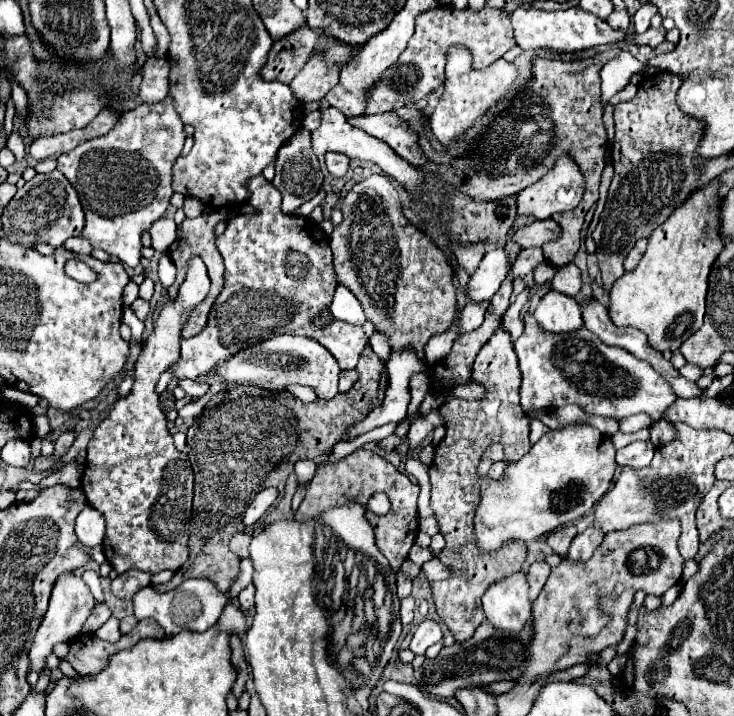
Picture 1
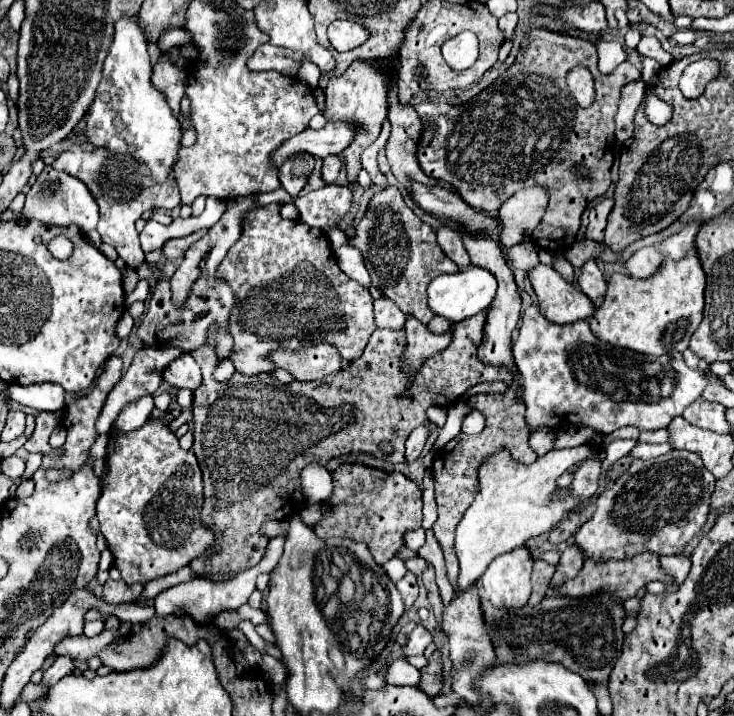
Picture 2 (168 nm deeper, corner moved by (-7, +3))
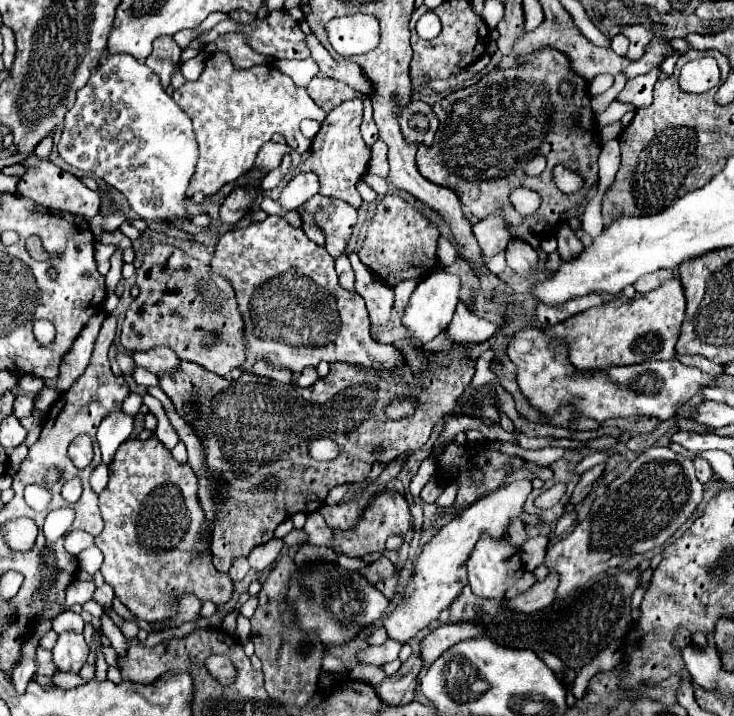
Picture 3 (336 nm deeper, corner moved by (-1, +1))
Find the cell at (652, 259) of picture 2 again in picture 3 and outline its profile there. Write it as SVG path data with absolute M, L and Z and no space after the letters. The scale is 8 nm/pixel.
M655 271L653 275L643 275L637 283L635 283L635 289L637 293L647 293L647 291L653 291L657 289L663 281L671 279L673 277L673 271Z

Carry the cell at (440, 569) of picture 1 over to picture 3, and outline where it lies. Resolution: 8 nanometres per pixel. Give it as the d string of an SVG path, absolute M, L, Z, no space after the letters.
M379 557L377 561L373 561L373 563L369 563L367 567L359 569L359 573L361 573L369 583L377 583L377 581L381 581L381 579L385 579L385 577L397 575L395 569L393 569L393 563L391 563L387 557Z

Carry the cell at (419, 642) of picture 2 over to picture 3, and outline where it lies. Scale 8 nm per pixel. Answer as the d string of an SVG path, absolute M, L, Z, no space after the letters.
M387 639L383 645L361 649L357 653L357 661L361 665L383 665L383 663L395 661L397 655L399 655L399 649L401 649L401 643L397 643L393 639Z

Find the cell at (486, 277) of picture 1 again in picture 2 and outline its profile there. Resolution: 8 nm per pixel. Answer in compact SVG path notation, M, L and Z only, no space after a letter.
M471 265L469 269L463 269L455 275L435 277L435 281L431 281L427 293L429 293L431 311L435 315L447 317L449 321L457 323L457 321L463 321L467 317L473 317L475 313L479 313L491 305L491 301L495 299L495 293L497 293L497 279L491 271Z

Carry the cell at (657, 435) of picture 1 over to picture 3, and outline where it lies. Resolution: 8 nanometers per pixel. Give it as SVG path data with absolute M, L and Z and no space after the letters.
M695 459L695 475L699 481L709 481L713 477L713 469L705 459Z

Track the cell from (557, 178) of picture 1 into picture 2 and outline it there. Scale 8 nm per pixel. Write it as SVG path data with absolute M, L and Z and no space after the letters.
M527 187L509 197L499 209L499 221L503 221L503 243L507 247L519 245L531 239L531 233L539 225L549 201L547 187Z

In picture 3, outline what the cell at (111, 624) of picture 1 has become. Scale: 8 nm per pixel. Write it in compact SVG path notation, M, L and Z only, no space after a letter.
M63 611L59 613L57 617L53 617L53 631L55 633L61 633L61 631L77 631L77 633L83 633L83 619L79 613L73 613L73 611Z

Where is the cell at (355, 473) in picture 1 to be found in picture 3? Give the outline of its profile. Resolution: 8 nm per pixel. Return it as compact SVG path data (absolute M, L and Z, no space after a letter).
M383 491L381 495L377 495L371 505L365 509L365 513L361 515L359 523L349 529L349 531L333 531L339 545L341 545L341 551L347 555L347 557L363 557L367 553L381 553L385 549L385 541L387 537L391 535L401 535L405 537L405 533L413 527L413 517L409 513L409 505L405 501L403 495L399 493L389 493L389 491Z

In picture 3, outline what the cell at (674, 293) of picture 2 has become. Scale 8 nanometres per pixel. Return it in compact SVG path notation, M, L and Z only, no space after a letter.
M675 275L669 283L663 283L657 291L649 291L645 295L635 295L633 299L617 297L609 303L603 303L601 307L595 307L581 315L571 317L565 323L549 327L547 335L553 339L563 339L567 343L569 361L579 373L605 371L605 369L617 367L617 365L635 365L635 363L645 363L651 359L673 359L683 317L685 317L685 295L681 293L681 283Z

